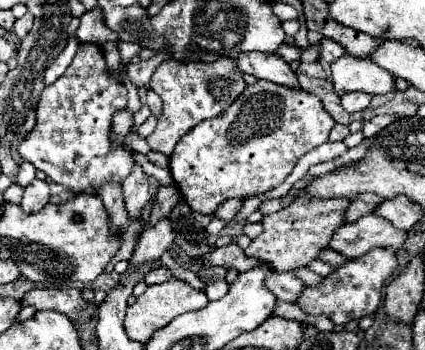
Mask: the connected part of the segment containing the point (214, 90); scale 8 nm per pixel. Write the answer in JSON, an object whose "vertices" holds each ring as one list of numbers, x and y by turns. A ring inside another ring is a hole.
{"vertices":[[222,57,214,63,176,63,176,61,164,61,156,73,152,75,150,89,156,91,164,103,162,113,158,115,156,131,148,137,148,143,152,151,160,151,166,155,172,155,176,141,186,135,194,125,198,125,202,119,218,117,222,111,228,109,230,103,236,101,236,97,246,89,246,81,242,71,238,69,236,59]]}

